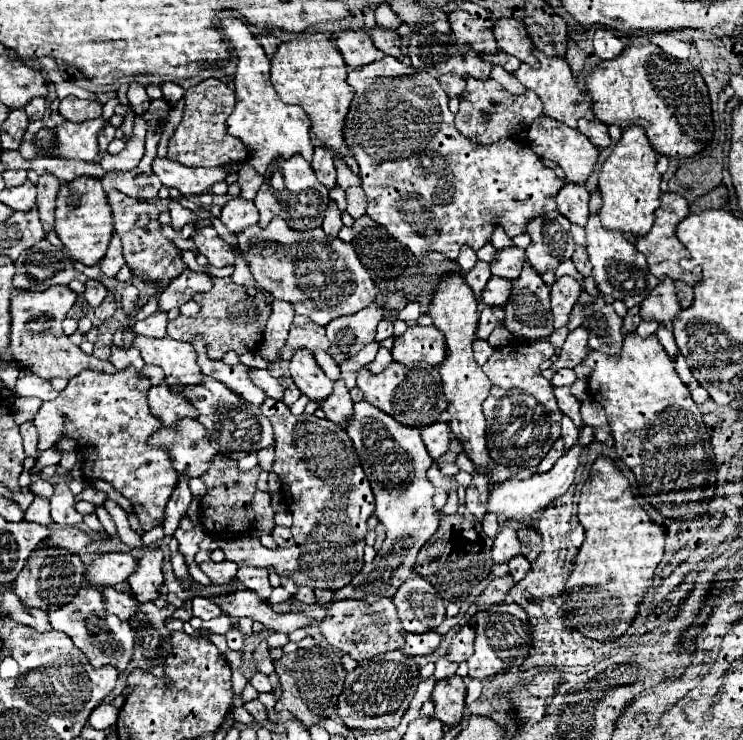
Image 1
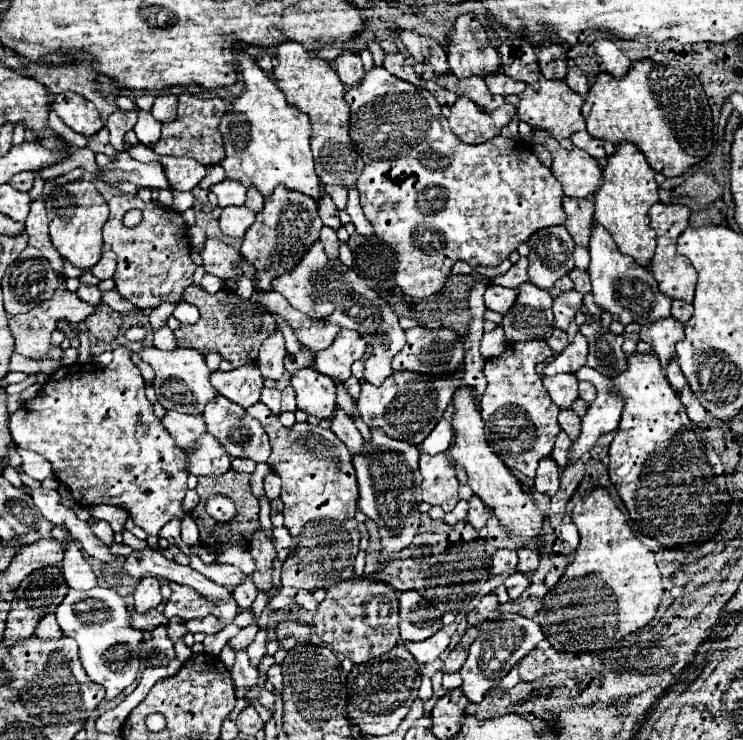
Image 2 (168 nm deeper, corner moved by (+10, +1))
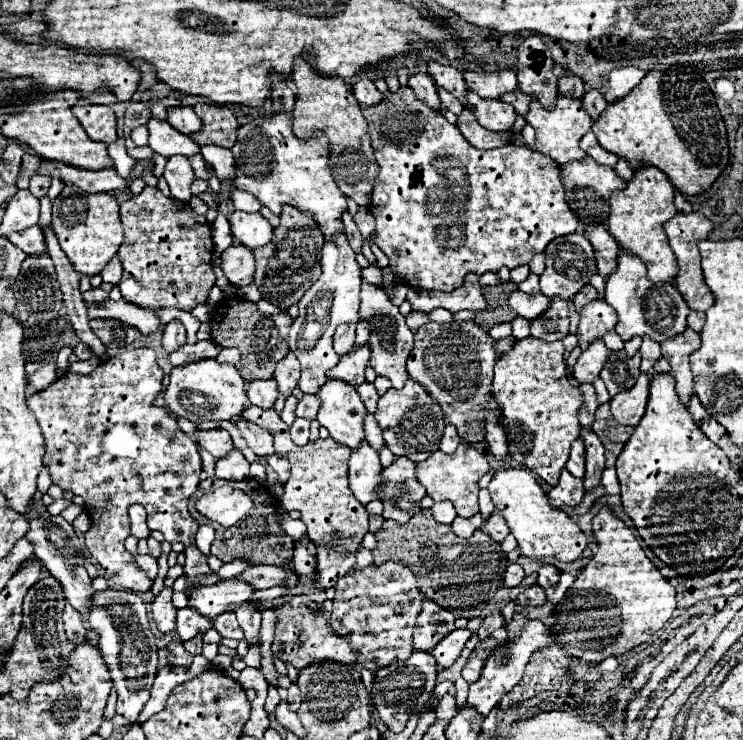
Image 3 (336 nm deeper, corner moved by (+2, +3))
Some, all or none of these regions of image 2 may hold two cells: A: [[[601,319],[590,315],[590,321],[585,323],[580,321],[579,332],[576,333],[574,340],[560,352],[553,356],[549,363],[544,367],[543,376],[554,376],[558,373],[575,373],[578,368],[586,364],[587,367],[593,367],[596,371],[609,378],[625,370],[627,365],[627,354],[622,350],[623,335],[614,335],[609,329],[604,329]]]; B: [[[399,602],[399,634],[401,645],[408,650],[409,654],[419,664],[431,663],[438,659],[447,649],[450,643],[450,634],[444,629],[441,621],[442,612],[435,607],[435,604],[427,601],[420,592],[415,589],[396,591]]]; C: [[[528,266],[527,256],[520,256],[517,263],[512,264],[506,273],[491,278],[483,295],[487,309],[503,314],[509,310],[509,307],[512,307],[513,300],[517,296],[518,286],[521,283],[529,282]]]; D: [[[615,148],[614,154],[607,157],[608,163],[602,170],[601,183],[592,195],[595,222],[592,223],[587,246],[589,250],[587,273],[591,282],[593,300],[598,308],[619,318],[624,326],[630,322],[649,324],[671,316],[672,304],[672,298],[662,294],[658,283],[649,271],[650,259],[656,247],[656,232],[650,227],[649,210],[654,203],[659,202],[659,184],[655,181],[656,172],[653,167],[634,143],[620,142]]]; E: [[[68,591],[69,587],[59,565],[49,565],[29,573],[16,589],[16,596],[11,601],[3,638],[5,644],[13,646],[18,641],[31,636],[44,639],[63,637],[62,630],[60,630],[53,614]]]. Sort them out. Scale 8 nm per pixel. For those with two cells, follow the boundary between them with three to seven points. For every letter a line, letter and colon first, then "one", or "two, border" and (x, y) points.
A: two, border (578, 332), (585, 338), (587, 343), (585, 363)
B: two, border (443, 629), (439, 629), (422, 640), (406, 640), (402, 642)
C: two, border (491, 282), (504, 286), (516, 290)
D: two, border (595, 222), (597, 221), (605, 228), (612, 241), (623, 254), (631, 256), (648, 268)
E: two, border (52, 614), (45, 614), (37, 622), (33, 635)

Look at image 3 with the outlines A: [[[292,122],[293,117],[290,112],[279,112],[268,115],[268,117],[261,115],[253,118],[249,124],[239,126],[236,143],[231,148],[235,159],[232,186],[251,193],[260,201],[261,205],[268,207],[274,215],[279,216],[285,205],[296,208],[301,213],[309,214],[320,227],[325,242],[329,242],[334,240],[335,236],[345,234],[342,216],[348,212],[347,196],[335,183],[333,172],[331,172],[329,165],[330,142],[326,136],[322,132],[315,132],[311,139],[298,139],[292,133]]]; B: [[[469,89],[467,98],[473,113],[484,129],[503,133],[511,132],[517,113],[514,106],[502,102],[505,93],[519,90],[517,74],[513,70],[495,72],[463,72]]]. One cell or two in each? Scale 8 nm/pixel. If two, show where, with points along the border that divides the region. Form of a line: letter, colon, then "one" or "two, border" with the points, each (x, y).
A: one
B: two, border (469, 91), (472, 90), (482, 99), (500, 100)

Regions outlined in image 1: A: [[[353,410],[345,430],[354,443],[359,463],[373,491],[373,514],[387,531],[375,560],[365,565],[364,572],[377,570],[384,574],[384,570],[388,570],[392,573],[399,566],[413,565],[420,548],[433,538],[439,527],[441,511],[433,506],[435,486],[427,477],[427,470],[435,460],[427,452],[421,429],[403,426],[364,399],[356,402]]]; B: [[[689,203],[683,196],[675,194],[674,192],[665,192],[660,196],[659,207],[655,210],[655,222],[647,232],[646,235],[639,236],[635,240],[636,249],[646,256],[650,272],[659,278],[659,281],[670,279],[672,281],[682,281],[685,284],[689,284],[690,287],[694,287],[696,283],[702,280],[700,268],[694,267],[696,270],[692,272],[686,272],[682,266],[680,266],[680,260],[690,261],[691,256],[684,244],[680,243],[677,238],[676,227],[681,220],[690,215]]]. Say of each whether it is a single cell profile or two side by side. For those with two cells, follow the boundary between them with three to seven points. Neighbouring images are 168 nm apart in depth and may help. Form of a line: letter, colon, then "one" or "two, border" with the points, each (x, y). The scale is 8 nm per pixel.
A: one
B: one

